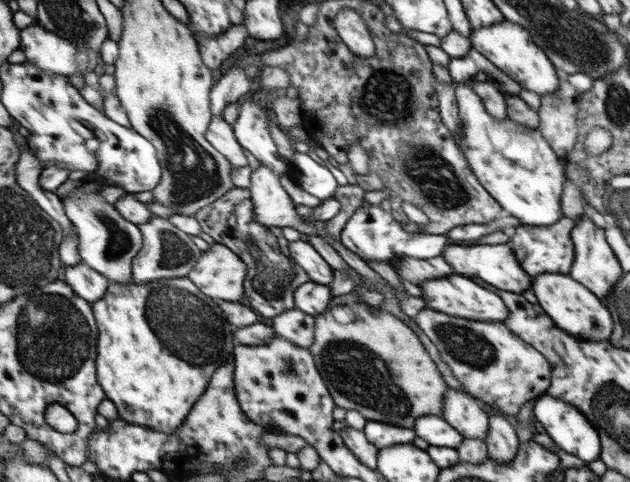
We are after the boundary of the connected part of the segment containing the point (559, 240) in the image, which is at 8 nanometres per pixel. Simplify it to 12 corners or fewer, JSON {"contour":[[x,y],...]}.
{"contour":[[562,217],[548,227],[522,225],[512,249],[524,271],[568,273],[574,259]]}

